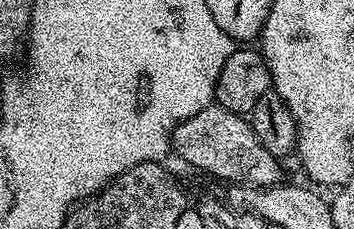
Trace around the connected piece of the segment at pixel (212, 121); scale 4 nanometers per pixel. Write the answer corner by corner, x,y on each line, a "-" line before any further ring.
210,105
194,117
179,120
172,128
170,147
184,163
213,175
216,179
225,179
225,184
250,187
270,187
281,178
278,160
254,137
251,122
243,115
230,113
230,109
222,109
218,105

